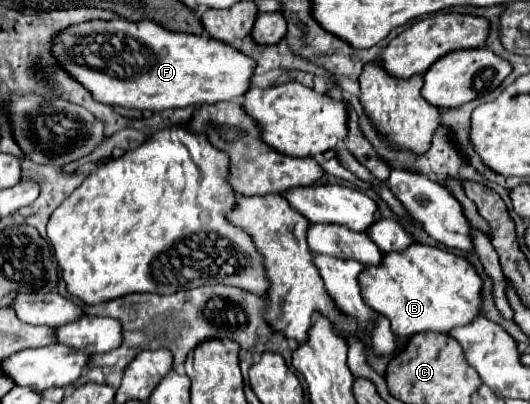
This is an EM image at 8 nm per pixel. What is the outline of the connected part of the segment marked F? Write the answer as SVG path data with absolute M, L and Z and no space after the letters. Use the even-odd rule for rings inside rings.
M93 20L83 22L79 26L71 26L57 36L53 54L75 80L89 88L97 102L137 110L167 110L185 108L191 104L215 104L233 98L239 100L241 96L245 96L245 90L249 90L251 76L257 66L251 56L221 40L203 40L203 36L195 34L167 32L153 22L129 20Z

